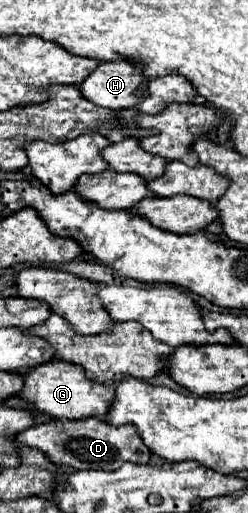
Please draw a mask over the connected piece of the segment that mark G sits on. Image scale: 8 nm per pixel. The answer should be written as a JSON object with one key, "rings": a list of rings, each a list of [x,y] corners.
{"rings":[[[57,359],[41,363],[33,369],[19,371],[19,377],[23,379],[23,389],[19,397],[25,403],[31,403],[37,411],[47,413],[55,419],[85,419],[85,417],[101,419],[109,409],[115,393],[115,385],[93,383],[85,377],[85,371],[81,371],[81,367],[71,363],[61,363]]]}

